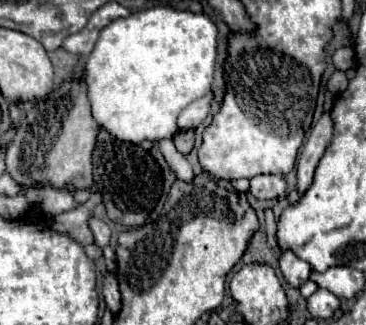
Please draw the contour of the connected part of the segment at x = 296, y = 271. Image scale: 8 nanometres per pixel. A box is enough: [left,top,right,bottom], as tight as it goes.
[279,249,311,287]

